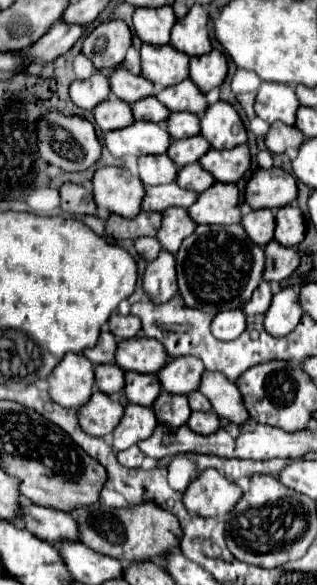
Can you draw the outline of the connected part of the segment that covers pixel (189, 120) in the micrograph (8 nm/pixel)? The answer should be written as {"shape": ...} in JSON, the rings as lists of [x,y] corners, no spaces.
{"shape":[[[171,112],[167,118],[167,130],[173,140],[199,134],[199,118],[191,112]]]}

